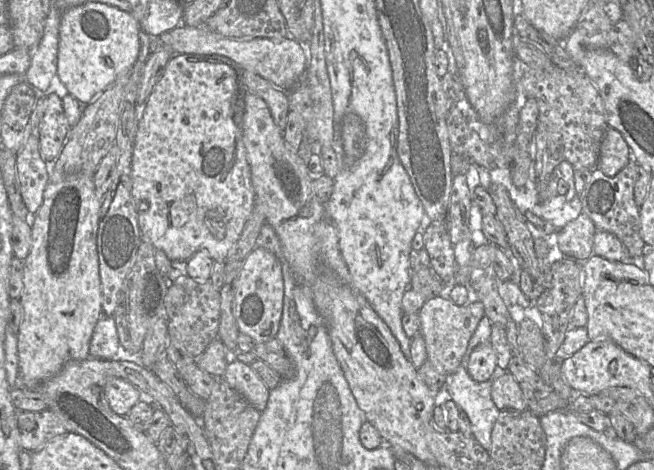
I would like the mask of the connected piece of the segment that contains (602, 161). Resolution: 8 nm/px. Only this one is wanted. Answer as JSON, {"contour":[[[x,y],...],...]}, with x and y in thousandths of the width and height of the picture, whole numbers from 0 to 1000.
{"contour":[[[930,270],[922,291],[913,355],[931,377],[939,377],[966,338],[963,315],[950,283]]]}

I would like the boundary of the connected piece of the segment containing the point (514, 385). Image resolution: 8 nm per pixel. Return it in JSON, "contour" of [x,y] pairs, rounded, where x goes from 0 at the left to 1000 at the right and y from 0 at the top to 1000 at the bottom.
{"contour":[[[774,791],[754,813],[751,847],[765,874],[801,874],[807,870],[795,817],[780,791]]]}

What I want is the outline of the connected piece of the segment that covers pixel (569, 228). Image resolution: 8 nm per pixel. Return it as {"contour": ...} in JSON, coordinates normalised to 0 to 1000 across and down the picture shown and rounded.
{"contour":[[[888,453],[853,491],[853,526],[872,551],[901,551],[908,545],[905,538],[911,494],[907,470]]]}

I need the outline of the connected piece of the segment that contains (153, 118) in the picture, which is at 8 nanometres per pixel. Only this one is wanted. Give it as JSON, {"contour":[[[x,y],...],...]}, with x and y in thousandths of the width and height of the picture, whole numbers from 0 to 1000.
{"contour":[[[266,115],[249,160],[217,226],[214,255],[202,326],[200,413],[209,445],[209,464],[217,504],[225,504],[237,530],[252,536],[260,555],[286,555],[298,536],[315,532],[327,555],[344,555],[355,526],[367,504],[373,477],[390,430],[382,360],[370,298],[370,236],[375,187],[369,174],[369,145],[355,128],[335,117]]]}

